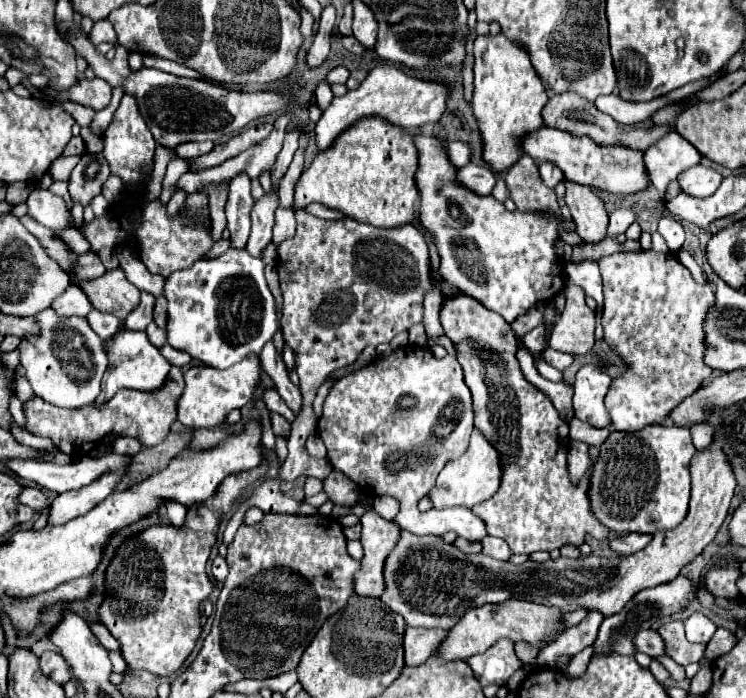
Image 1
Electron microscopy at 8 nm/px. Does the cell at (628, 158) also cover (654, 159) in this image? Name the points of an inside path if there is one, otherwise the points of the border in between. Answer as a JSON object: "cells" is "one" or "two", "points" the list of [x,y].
{"cells":"two","points":[[644,152],[644,164],[647,168],[647,171],[649,172],[650,181]]}

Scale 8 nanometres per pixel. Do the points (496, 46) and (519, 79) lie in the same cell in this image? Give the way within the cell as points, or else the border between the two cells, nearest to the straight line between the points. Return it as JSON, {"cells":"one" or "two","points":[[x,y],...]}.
{"cells":"one","points":[[511,61]]}

